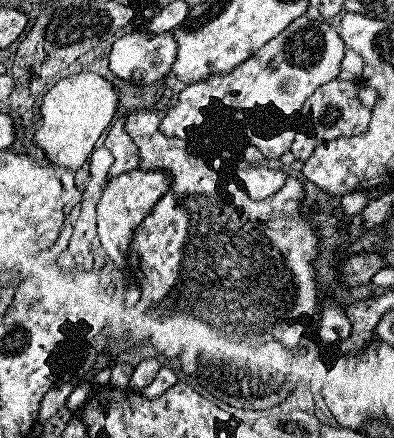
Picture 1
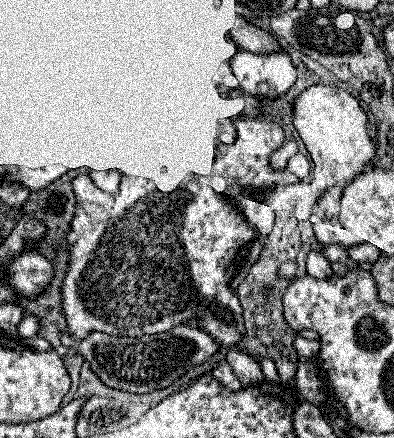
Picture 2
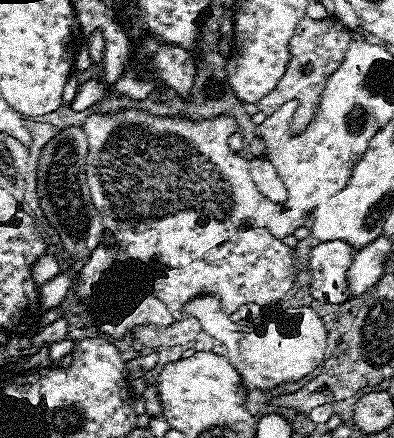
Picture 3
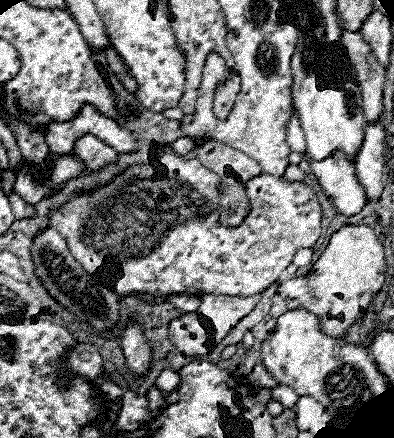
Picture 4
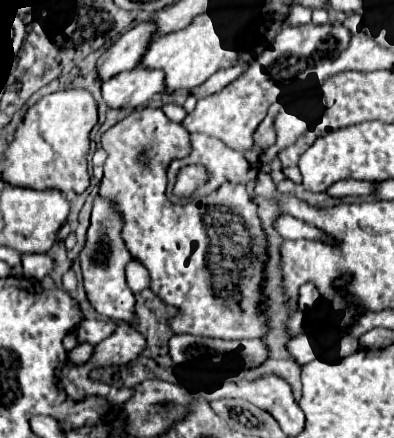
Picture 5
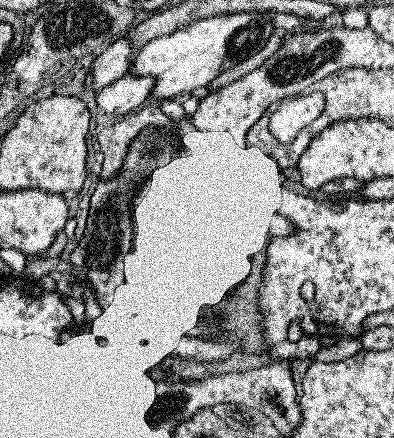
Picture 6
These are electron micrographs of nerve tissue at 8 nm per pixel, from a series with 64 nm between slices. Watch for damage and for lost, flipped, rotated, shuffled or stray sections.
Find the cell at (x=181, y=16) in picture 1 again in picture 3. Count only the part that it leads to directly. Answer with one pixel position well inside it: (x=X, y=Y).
(x=366, y=269)

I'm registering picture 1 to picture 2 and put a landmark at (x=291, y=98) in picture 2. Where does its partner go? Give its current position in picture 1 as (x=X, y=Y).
(x=110, y=88)

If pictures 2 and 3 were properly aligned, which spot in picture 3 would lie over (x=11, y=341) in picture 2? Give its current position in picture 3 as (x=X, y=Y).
(x=71, y=51)

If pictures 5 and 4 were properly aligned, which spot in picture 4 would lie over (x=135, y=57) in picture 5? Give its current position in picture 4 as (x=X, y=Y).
(x=363, y=171)

